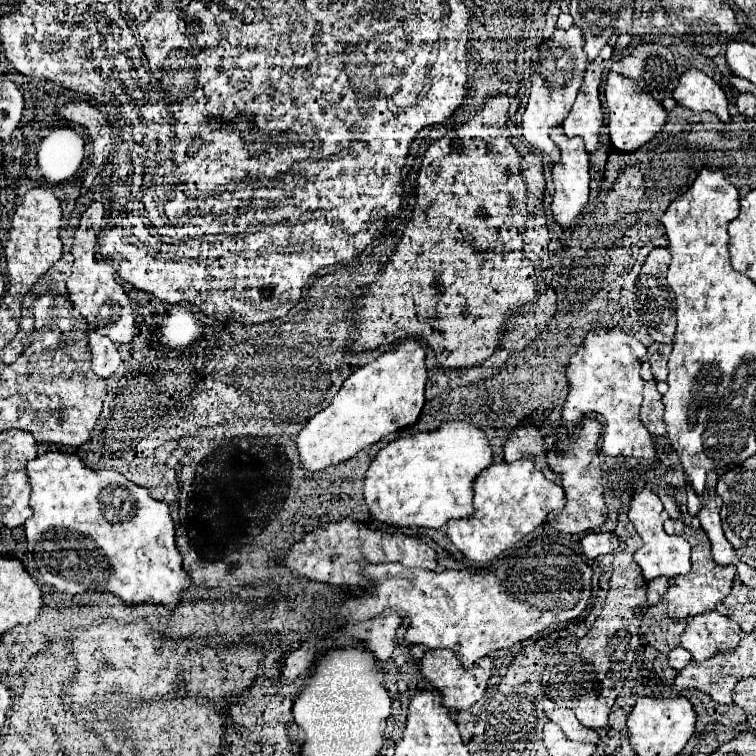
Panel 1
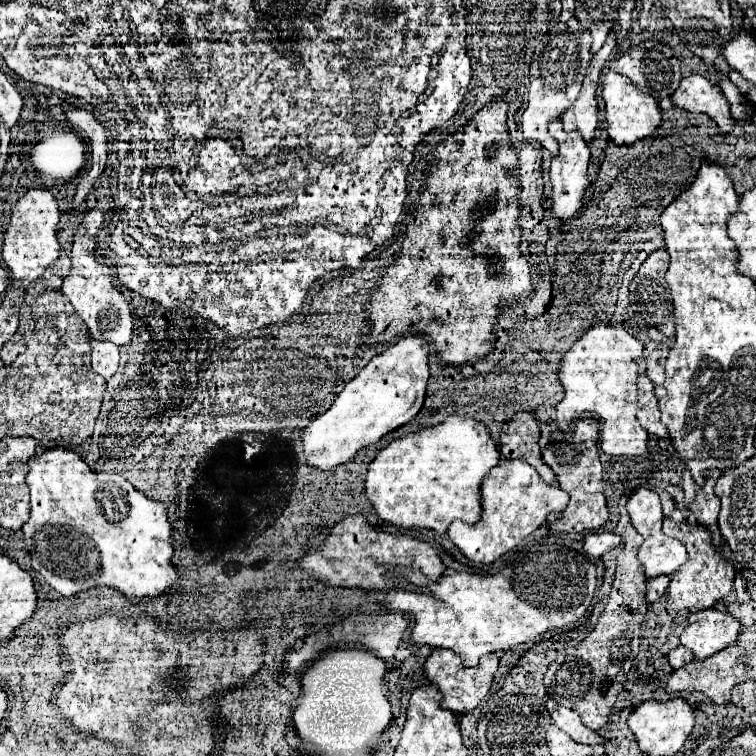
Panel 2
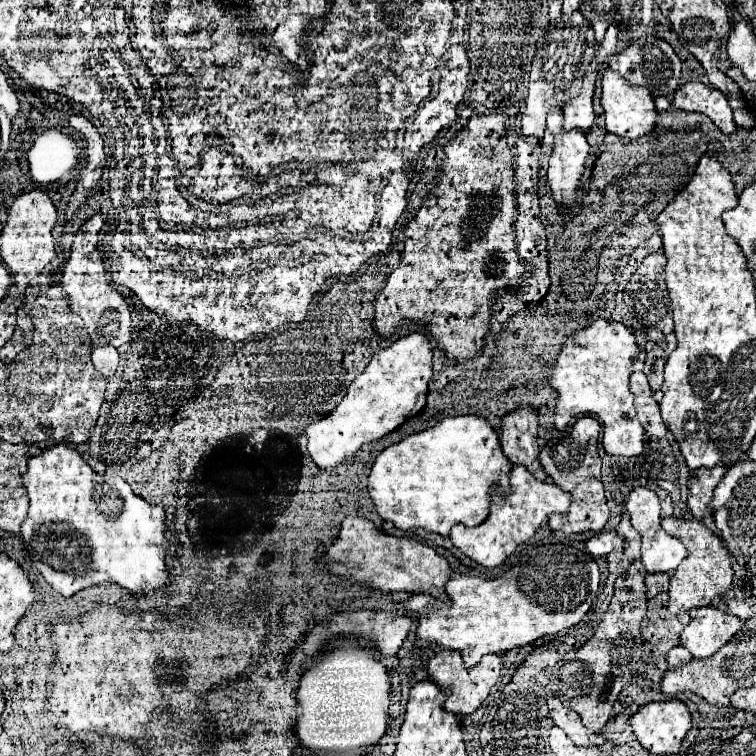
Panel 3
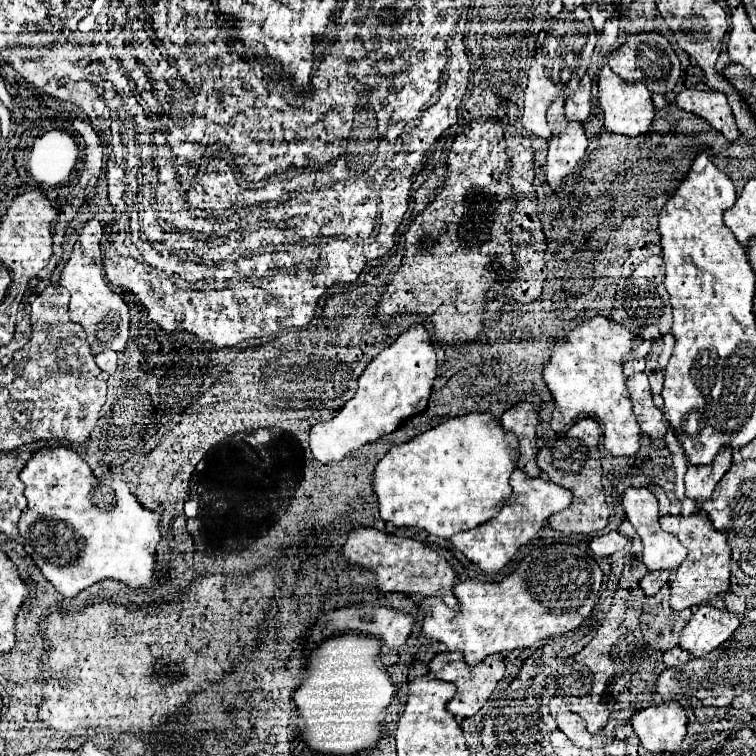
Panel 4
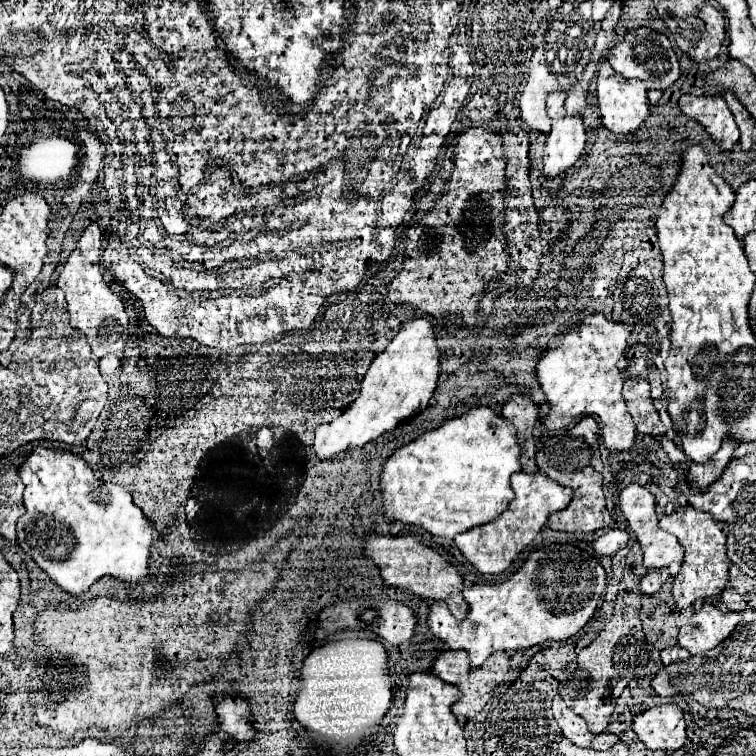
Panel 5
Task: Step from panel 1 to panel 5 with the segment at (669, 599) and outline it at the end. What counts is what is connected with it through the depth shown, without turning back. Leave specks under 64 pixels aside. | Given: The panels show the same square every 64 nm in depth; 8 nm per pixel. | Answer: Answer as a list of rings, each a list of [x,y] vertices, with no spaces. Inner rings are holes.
[[[688,504],[684,508],[678,508],[674,514],[664,516],[660,520],[660,528],[674,534],[684,548],[682,568],[672,582],[672,594],[674,594],[676,606],[682,610],[682,608],[692,606],[698,598],[718,596],[728,584],[728,566],[730,566],[730,560],[726,554],[728,524],[716,522],[716,520],[712,520],[712,516],[692,508]]]

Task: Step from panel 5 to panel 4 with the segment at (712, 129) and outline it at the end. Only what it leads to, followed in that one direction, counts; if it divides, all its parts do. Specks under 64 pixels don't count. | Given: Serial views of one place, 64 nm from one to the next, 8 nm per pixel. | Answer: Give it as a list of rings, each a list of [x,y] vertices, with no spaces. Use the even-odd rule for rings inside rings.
[[[686,88],[676,96],[676,104],[686,112],[704,118],[712,126],[712,130],[724,134],[728,142],[734,142],[738,138],[734,114],[722,92],[714,92],[714,90],[698,92]]]

